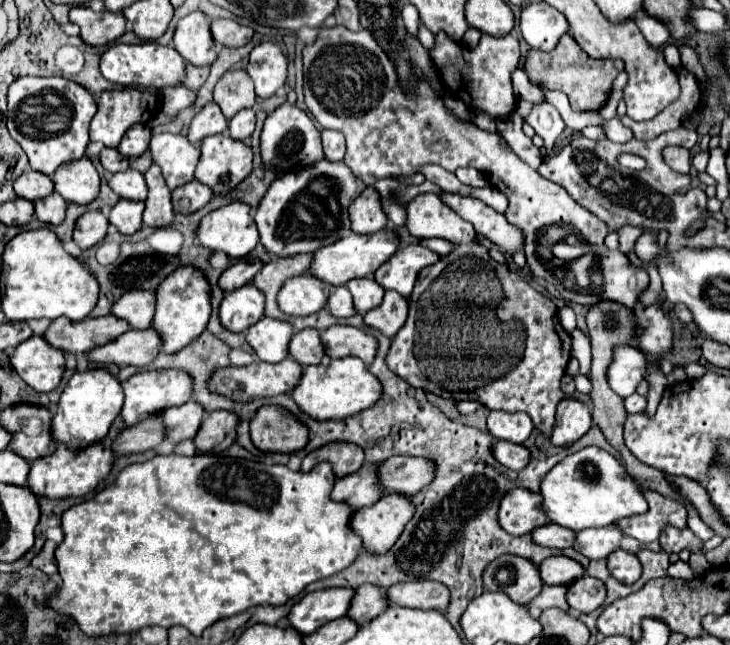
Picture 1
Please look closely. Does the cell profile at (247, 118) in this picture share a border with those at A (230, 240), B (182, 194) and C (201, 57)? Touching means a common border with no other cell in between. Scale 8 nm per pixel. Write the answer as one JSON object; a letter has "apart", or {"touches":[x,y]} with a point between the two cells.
{"A":"apart","B":"apart","C":"apart"}

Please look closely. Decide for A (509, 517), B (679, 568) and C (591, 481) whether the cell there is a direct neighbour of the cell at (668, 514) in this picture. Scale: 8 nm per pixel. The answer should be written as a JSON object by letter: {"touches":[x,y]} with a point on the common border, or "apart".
{"A":"apart","B":"apart","C":{"touches":[635,514]}}

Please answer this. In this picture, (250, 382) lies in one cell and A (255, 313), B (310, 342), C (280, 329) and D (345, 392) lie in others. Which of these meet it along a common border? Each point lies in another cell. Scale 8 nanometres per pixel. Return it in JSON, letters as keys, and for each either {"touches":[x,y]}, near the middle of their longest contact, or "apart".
{"A":"apart","B":{"touches":[295,361]},"C":{"touches":[273,362]},"D":{"touches":[297,382]}}

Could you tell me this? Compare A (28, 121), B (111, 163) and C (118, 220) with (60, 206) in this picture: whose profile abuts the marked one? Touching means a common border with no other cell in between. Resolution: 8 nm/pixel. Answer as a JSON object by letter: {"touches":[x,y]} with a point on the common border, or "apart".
{"A":"apart","B":"apart","C":"apart"}

